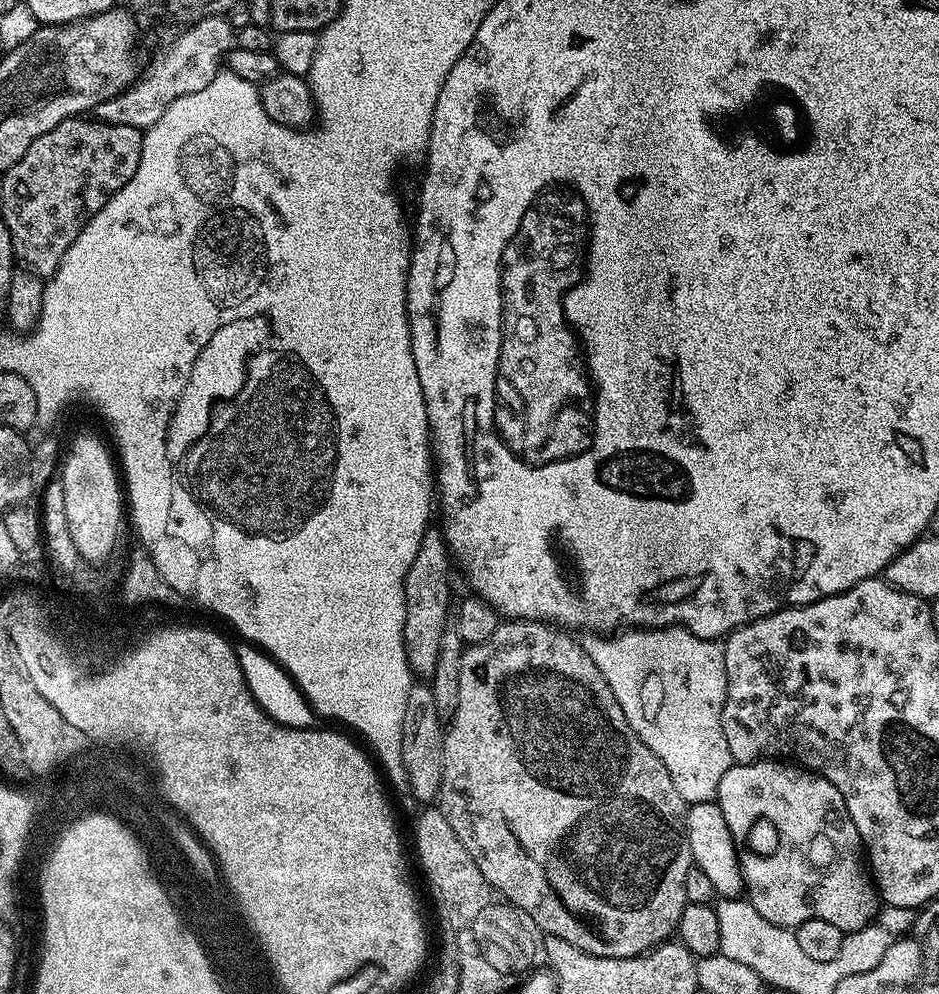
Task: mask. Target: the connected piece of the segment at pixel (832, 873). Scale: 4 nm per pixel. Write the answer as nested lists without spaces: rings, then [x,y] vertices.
[[[776,758],[753,760],[751,764],[733,763],[732,768],[726,770],[726,774],[722,774],[722,782],[718,782],[715,803],[719,804],[726,822],[730,822],[729,828],[735,829],[734,835],[744,836],[746,834],[742,863],[750,866],[750,878],[752,878],[752,880],[744,880],[746,900],[752,904],[758,914],[762,914],[762,918],[766,918],[767,922],[777,924],[780,928],[794,930],[802,922],[825,920],[826,922],[834,922],[834,926],[838,926],[847,934],[859,932],[860,929],[876,919],[878,915],[878,907],[876,908],[876,904],[878,905],[878,889],[865,861],[862,859],[860,835],[854,826],[854,822],[848,816],[846,802],[842,798],[842,794],[838,794],[838,790],[826,778],[817,776],[815,772],[810,772],[803,766],[797,766],[792,762],[781,762]]]

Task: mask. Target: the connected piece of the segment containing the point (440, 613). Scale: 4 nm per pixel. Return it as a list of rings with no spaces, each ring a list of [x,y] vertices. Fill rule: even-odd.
[[[429,526],[424,532],[422,546],[418,546],[414,562],[410,562],[410,570],[406,574],[404,583],[406,602],[404,649],[409,668],[420,678],[430,678],[434,674],[438,662],[438,650],[442,646],[442,638],[450,624],[448,603],[452,600],[452,592],[448,589],[448,560],[450,564],[448,543],[444,541],[443,531],[439,527]]]

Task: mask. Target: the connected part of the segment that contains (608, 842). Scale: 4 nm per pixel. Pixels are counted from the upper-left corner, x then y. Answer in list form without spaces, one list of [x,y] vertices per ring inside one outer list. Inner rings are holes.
[[[518,620],[502,622],[496,627],[494,634],[490,634],[490,638],[486,642],[465,647],[462,654],[462,674],[458,674],[458,704],[454,714],[447,721],[446,731],[444,732],[444,765],[442,766],[438,807],[443,812],[446,822],[450,822],[450,830],[454,830],[458,842],[462,842],[462,846],[466,848],[466,854],[470,854],[470,858],[474,858],[478,870],[482,870],[486,882],[490,882],[490,886],[496,889],[505,900],[509,900],[511,904],[518,906],[526,914],[530,914],[530,918],[534,918],[534,922],[540,927],[545,936],[562,938],[566,942],[570,942],[570,946],[578,946],[578,950],[588,952],[591,956],[625,960],[626,958],[642,956],[644,953],[652,951],[657,944],[667,941],[675,933],[676,923],[679,922],[682,910],[687,904],[685,882],[686,874],[689,873],[692,863],[683,828],[683,815],[686,811],[686,805],[684,799],[678,794],[678,790],[675,789],[673,778],[670,777],[670,772],[666,766],[662,766],[662,762],[658,757],[637,738],[634,730],[626,722],[626,714],[622,714],[622,706],[618,706],[618,698],[614,698],[610,686],[606,686],[606,678],[602,678],[598,666],[594,666],[594,662],[584,653],[583,647],[579,643],[575,644],[568,636],[571,635],[567,631],[557,630],[555,627],[538,620]],[[496,806],[502,808],[506,812],[506,816],[514,822],[514,826],[518,828],[520,836],[524,838],[524,852],[520,852],[520,844],[516,844],[516,840],[512,840],[512,832],[508,832],[508,828],[504,828],[504,820],[500,820],[500,812],[496,812]]]

